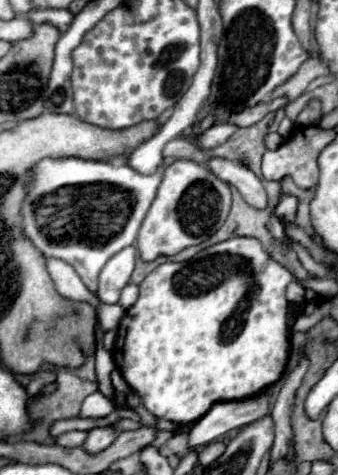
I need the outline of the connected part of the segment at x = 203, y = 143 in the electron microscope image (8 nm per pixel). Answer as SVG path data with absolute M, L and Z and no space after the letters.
M220 123L210 127L208 131L204 131L200 137L194 137L194 141L202 147L202 149L214 149L218 145L222 145L238 127L234 123Z

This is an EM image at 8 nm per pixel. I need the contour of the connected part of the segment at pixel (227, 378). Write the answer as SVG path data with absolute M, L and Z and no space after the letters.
M232 237L232 239L226 239L222 243L216 243L216 245L208 247L208 249L202 249L190 261L184 261L184 263L166 261L166 263L158 265L150 275L146 275L146 279L138 287L140 289L138 301L122 317L118 333L116 333L116 343L114 343L114 349L112 349L114 363L116 363L118 371L122 373L122 377L126 379L128 387L142 399L144 407L152 415L168 419L168 421L178 423L178 425L188 425L188 423L198 421L218 401L238 401L238 399L246 399L246 397L258 395L262 389L274 385L282 377L282 373L286 369L286 361L288 361L288 355L290 355L286 287L292 281L294 281L294 275L288 269L284 269L280 263L276 263L262 249L262 243L258 239L254 239L254 237Z

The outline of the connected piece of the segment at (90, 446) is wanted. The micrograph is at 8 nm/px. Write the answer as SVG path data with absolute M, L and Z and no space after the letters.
M96 427L88 433L86 437L86 443L84 443L84 449L92 455L104 451L106 447L110 447L114 443L114 439L118 437L116 429L114 427Z

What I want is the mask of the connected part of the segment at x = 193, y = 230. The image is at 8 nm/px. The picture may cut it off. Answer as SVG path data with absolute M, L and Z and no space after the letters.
M176 159L164 169L164 179L158 187L156 199L152 201L152 207L148 209L140 225L136 237L136 249L142 261L154 261L160 255L172 257L186 247L206 241L226 221L230 203L232 203L232 193L228 183L216 179L212 171L208 171L204 165L196 161Z

